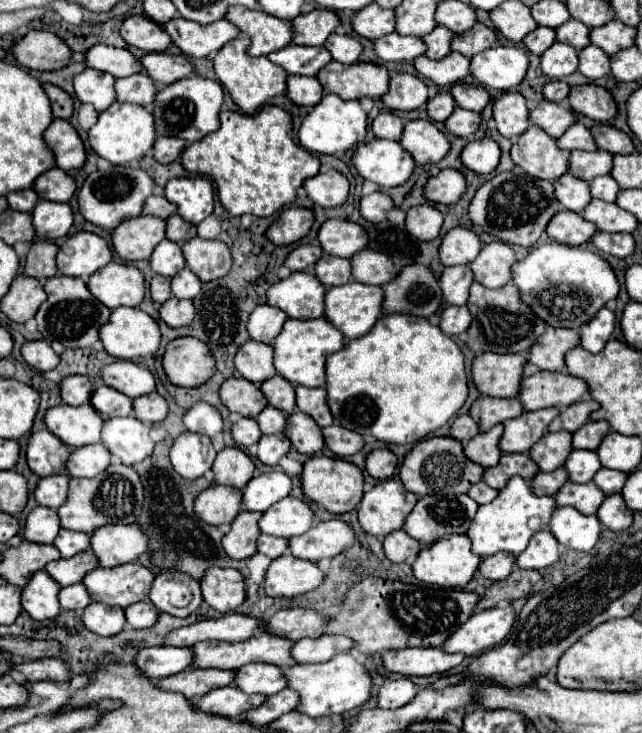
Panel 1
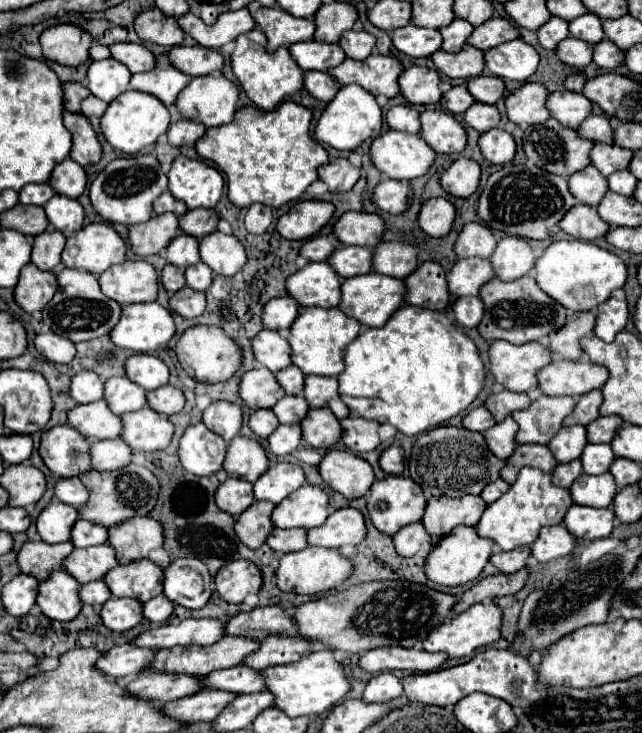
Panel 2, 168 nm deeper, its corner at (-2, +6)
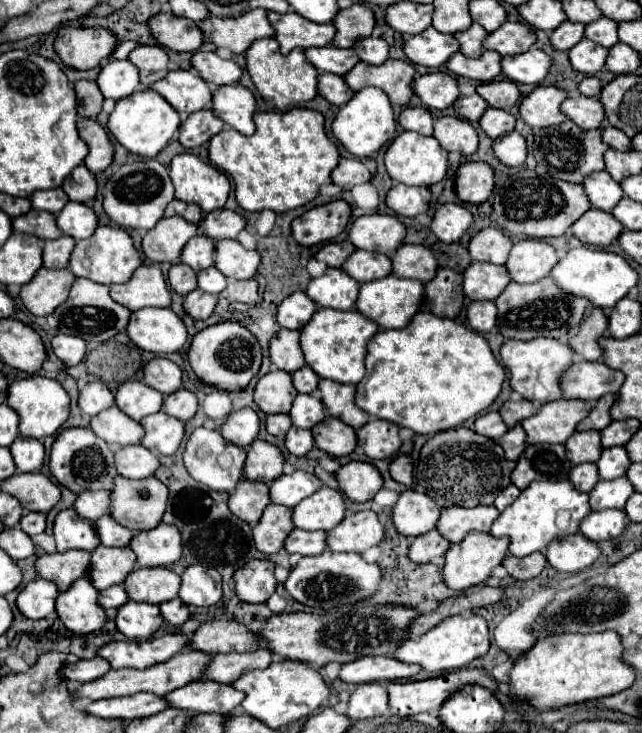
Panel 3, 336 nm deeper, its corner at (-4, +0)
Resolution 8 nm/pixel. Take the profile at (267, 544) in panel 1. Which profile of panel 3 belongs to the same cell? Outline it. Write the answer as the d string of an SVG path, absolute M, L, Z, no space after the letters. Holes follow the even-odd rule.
M293 529L291 535L285 541L285 549L289 553L299 553L299 555L319 555L327 549L323 531L303 531L303 529Z

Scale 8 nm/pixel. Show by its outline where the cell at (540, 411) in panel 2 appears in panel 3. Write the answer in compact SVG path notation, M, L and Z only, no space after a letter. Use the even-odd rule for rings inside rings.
M559 399L545 403L535 415L525 419L521 425L527 433L527 443L565 443L579 421L583 421L593 409L595 401Z

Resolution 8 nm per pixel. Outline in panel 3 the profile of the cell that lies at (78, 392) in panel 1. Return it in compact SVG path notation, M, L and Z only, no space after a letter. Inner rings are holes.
M91 381L87 387L79 393L79 409L85 415L99 415L101 411L109 409L115 405L115 395L113 391L101 383L101 381Z

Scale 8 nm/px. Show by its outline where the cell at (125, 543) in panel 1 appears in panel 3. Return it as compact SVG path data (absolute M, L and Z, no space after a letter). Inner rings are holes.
M159 523L155 529L139 531L129 547L137 555L139 567L167 567L181 557L181 533L173 525Z

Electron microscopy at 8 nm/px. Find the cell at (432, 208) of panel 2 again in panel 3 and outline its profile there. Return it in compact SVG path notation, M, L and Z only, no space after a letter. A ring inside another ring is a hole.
M445 203L435 211L431 231L443 243L455 243L467 233L471 223L473 223L473 215L469 209L457 203Z

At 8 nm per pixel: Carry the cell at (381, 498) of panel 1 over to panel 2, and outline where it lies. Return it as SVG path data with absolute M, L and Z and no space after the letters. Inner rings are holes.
M391 475L375 481L367 495L367 511L371 523L387 535L395 535L403 525L423 517L423 489L409 477Z

